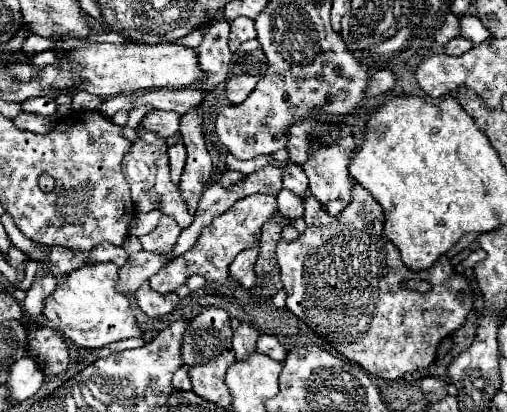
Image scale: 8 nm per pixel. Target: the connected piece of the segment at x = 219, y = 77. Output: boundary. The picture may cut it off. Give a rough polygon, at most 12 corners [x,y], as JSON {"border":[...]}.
{"border":[[214,21],[198,49],[202,89],[226,81],[230,23]]}

